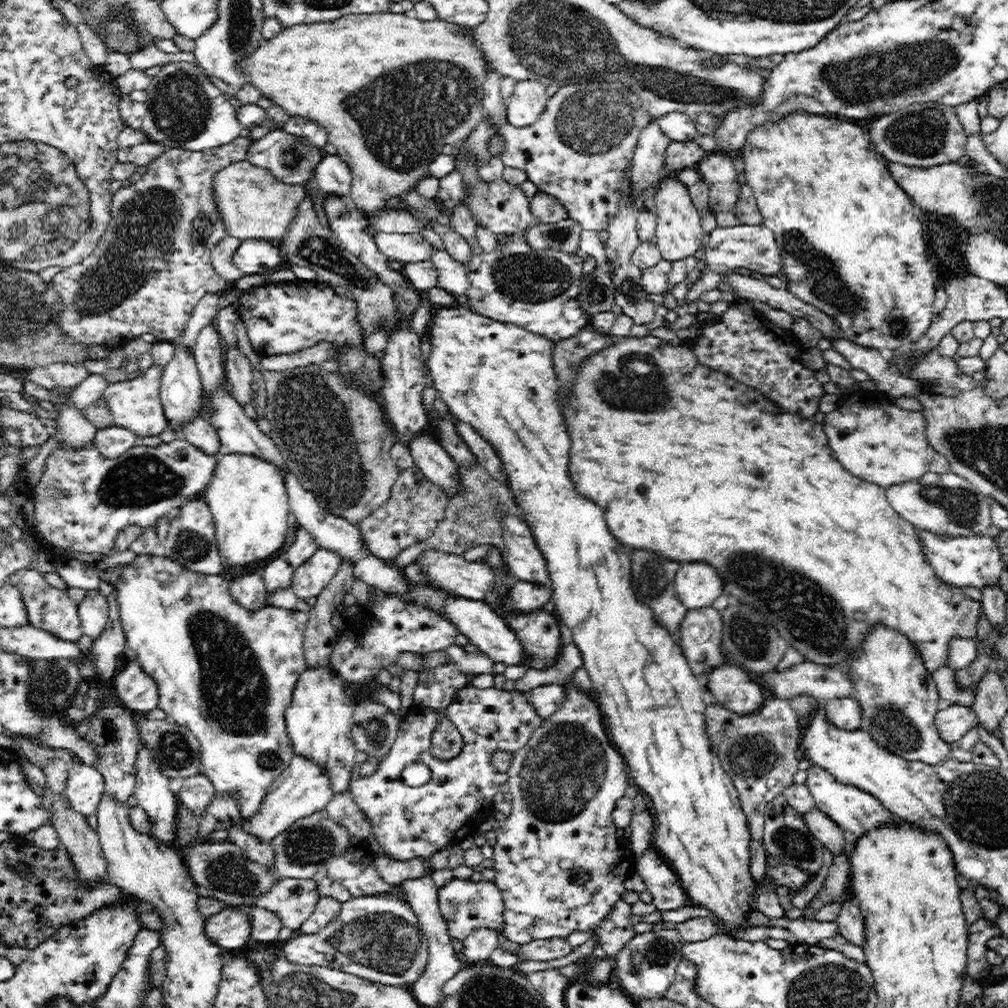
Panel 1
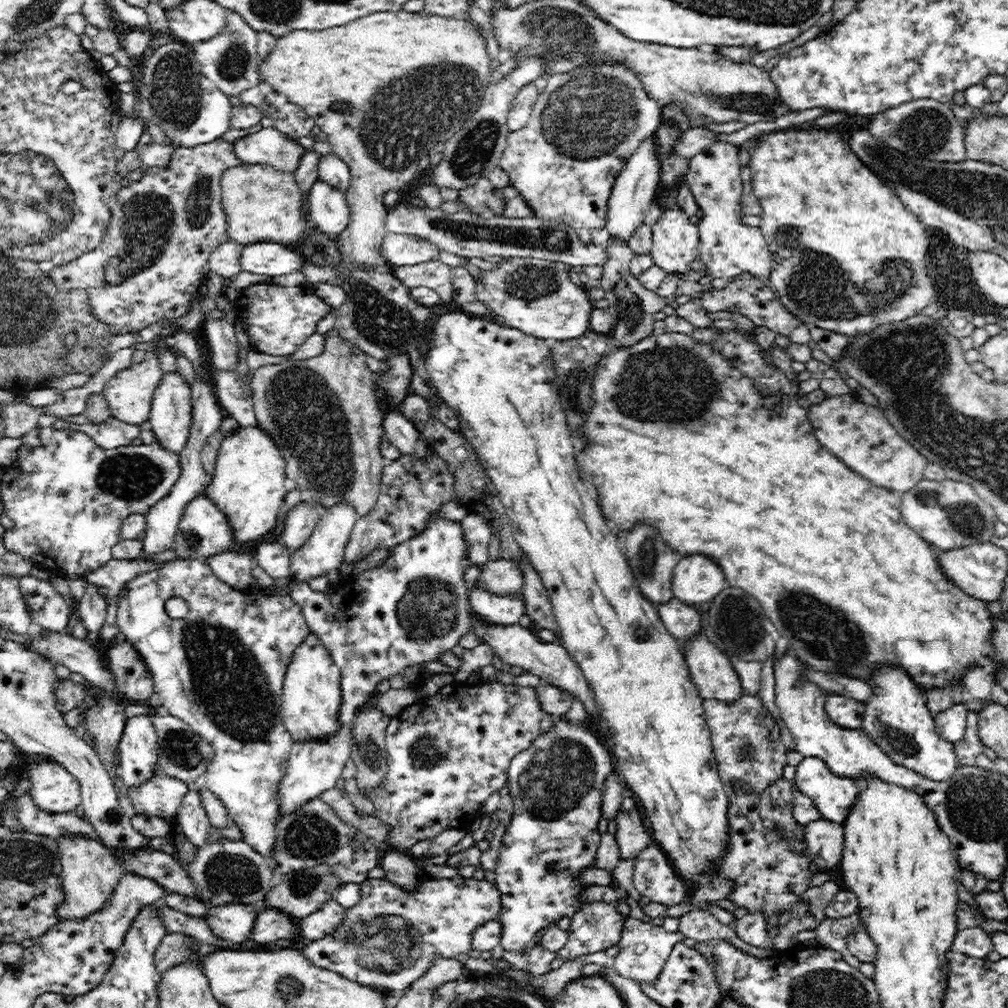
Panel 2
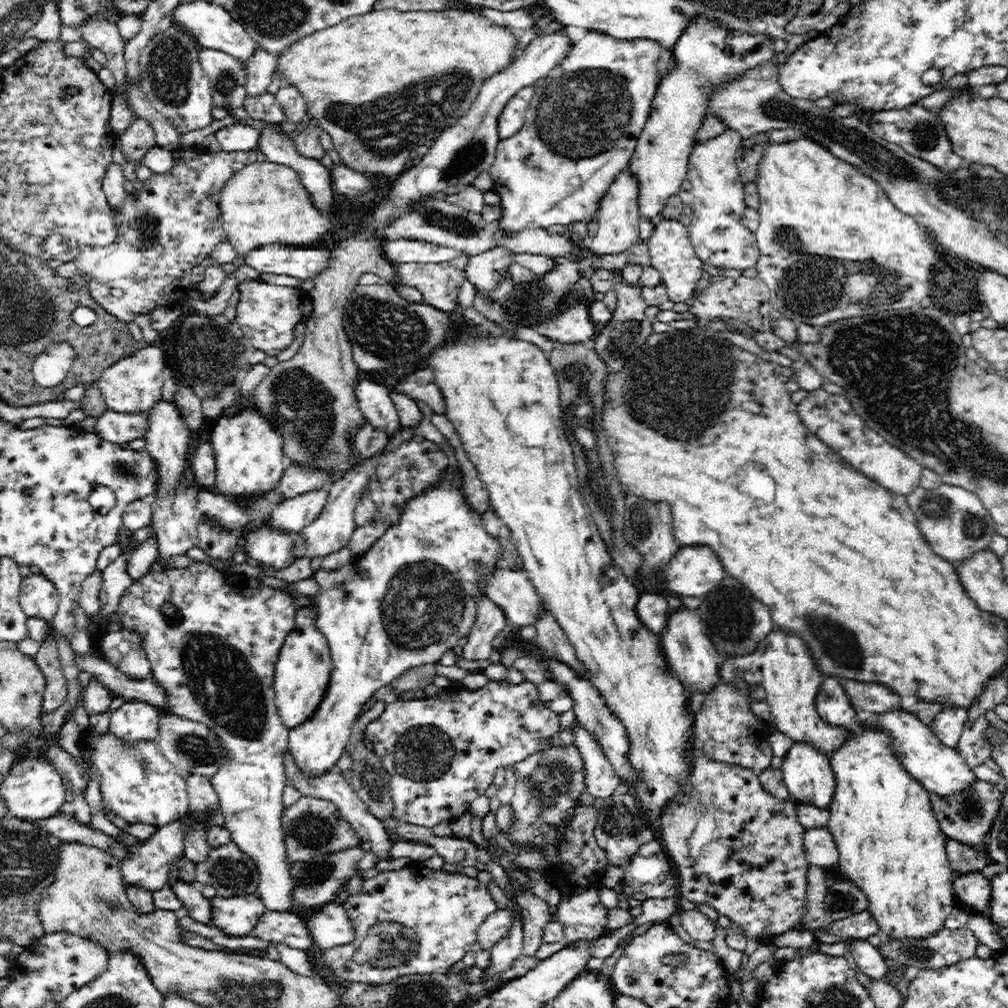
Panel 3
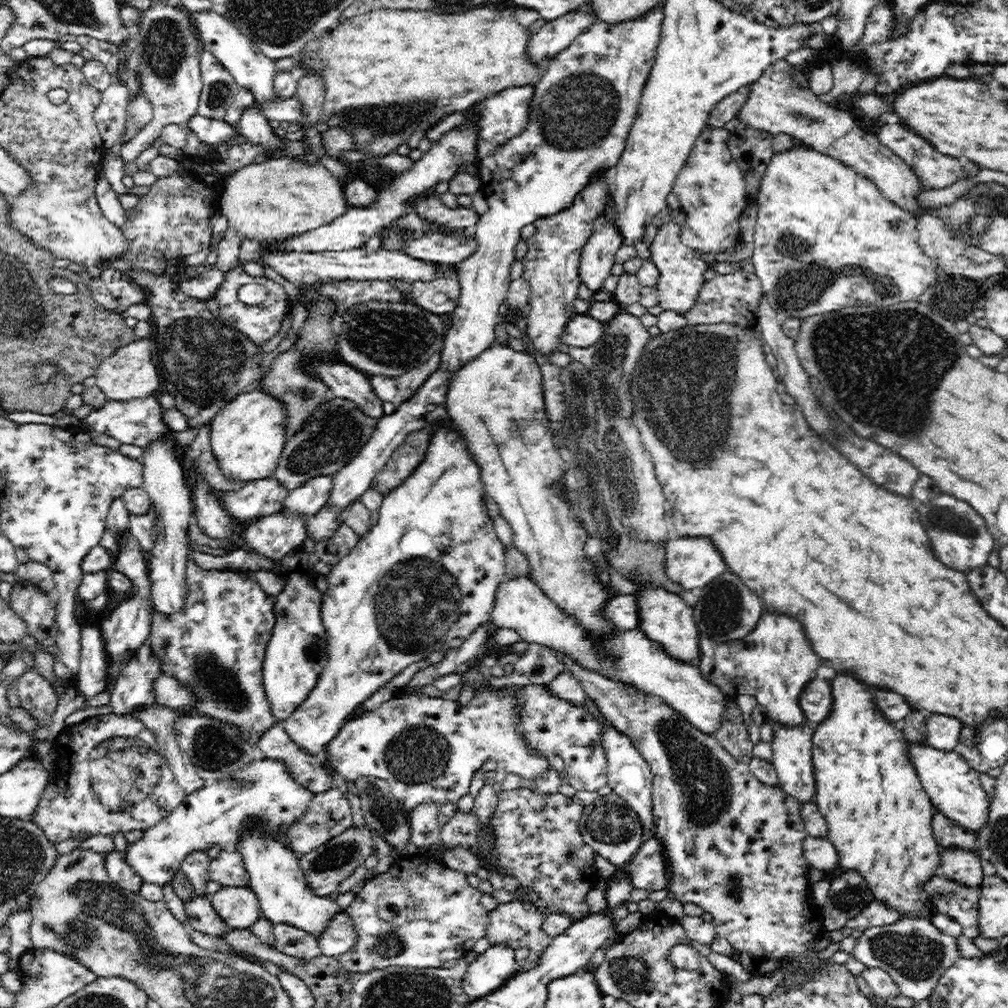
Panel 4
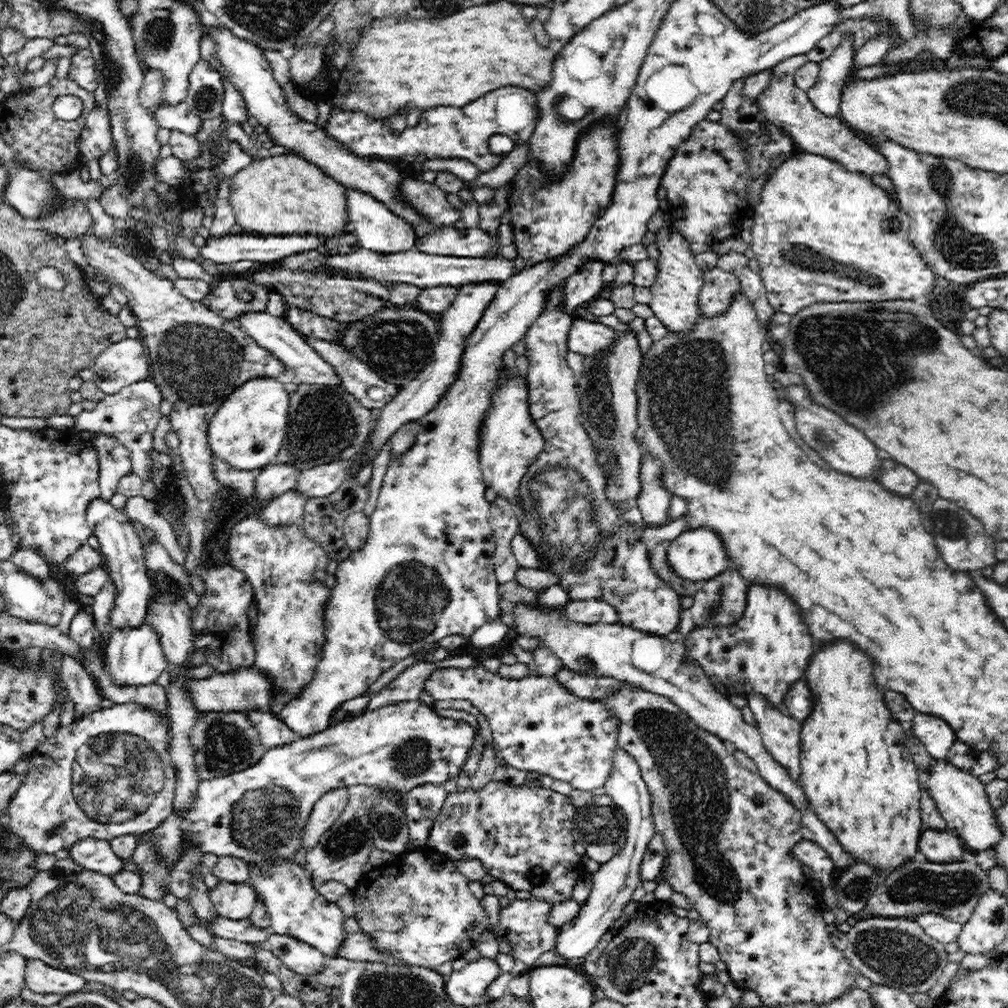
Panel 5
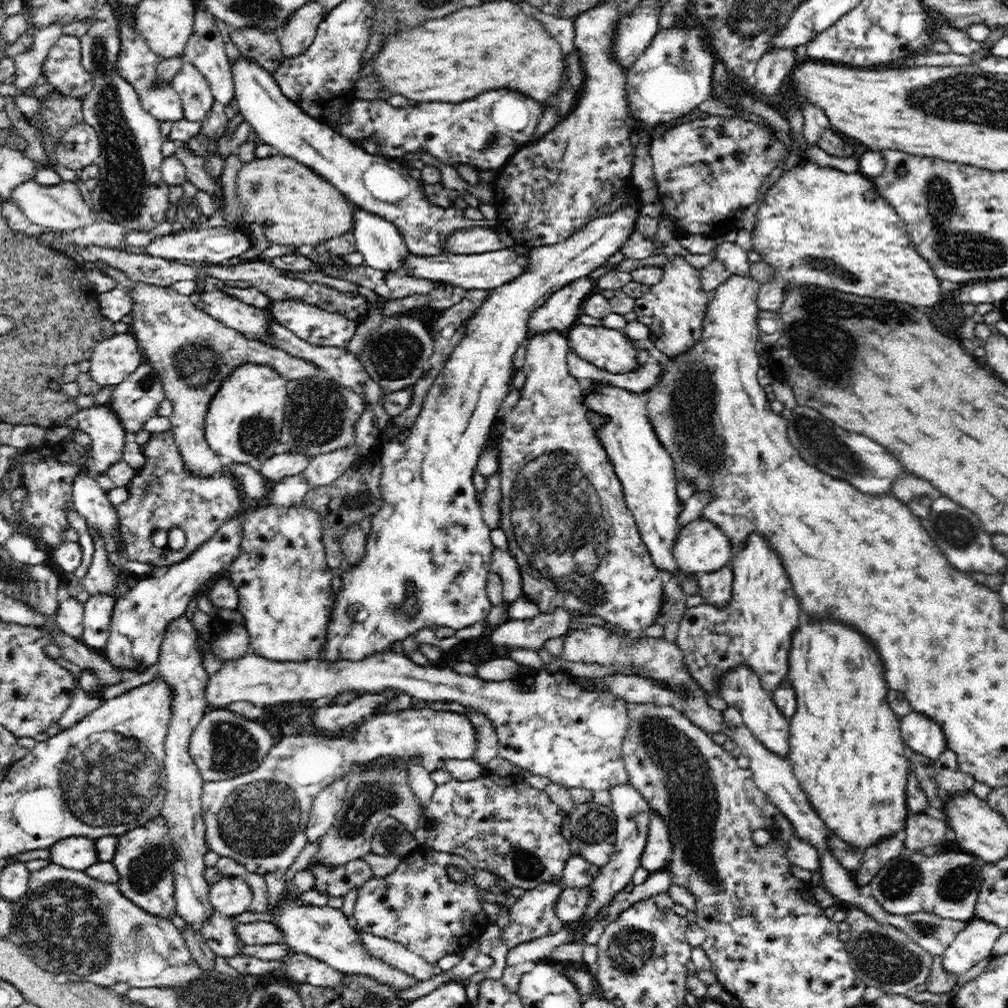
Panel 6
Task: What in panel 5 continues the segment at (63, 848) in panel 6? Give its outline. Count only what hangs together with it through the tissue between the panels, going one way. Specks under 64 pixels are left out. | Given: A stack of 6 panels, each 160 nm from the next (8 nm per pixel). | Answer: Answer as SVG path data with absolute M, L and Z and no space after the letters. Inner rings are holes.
M82 839L69 848L69 857L72 860L76 860L78 865L82 866L84 869L89 869L92 872L98 872L102 875L112 878L116 876L118 872L124 872L124 860L120 858L110 846L110 841L105 841L102 839Z

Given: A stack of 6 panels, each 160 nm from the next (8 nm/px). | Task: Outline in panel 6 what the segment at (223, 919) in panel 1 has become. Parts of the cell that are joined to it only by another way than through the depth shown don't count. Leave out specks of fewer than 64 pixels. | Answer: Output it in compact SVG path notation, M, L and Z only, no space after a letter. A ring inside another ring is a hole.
M224 877L209 885L209 901L217 914L233 917L250 911L253 892L242 877Z

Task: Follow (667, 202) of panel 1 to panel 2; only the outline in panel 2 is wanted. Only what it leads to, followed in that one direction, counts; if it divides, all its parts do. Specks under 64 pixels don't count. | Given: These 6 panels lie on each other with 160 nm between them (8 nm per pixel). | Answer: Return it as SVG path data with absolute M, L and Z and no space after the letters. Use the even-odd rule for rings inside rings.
M675 204L670 210L663 210L660 218L652 226L653 245L650 257L654 265L660 267L666 275L678 275L685 279L691 271L690 263L699 259L699 228L692 221L692 217L685 213L681 205Z

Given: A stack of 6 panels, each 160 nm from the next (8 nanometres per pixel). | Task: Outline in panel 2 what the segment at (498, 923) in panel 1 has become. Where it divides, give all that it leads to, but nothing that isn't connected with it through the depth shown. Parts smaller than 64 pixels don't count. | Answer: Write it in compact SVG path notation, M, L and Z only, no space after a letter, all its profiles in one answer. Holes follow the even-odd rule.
M457 875L455 878L442 879L424 877L415 891L406 891L406 889L398 887L398 885L393 884L385 878L370 879L368 882L360 885L360 888L361 898L358 901L358 904L355 904L352 908L346 908L342 924L339 924L338 928L336 928L330 936L311 941L308 945L304 946L300 952L310 961L310 963L318 968L336 972L340 974L340 976L344 976L348 980L352 980L358 984L376 988L380 987L384 988L384 990L398 993L408 989L419 976L424 975L430 966L432 966L434 960L438 958L456 958L458 954L466 954L471 949L473 932L484 923L498 919L499 912L502 908L501 892L495 887L495 884L490 884L490 882L487 882L485 879L476 880L476 878L473 877L462 878L460 875Z

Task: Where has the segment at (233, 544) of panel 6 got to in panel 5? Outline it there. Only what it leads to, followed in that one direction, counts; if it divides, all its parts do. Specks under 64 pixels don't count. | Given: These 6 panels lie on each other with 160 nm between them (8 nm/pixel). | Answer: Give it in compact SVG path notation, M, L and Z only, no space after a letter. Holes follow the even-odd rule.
M148 623L113 629L100 652L107 673L118 685L131 687L154 684L160 674L167 670L167 660L160 639L156 636L154 627Z

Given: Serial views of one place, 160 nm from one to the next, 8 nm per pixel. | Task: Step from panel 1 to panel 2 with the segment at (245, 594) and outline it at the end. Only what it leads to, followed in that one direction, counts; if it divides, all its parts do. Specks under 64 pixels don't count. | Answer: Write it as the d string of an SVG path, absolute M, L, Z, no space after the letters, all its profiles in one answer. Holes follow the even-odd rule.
M228 549L209 556L207 563L213 573L234 590L247 592L256 587L256 579L252 576L255 559L242 552Z

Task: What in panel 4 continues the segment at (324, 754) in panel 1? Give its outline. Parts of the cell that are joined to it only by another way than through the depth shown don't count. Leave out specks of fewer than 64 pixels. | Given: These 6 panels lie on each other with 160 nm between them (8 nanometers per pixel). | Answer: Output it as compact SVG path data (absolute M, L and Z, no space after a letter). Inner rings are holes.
M300 546L281 559L271 561L273 567L269 571L284 580L285 586L277 595L274 606L277 622L266 647L264 685L274 718L280 722L288 719L317 686L328 655L326 631L321 619L323 593L314 585L314 578L318 575L314 570L314 564L319 561L317 553L307 552Z

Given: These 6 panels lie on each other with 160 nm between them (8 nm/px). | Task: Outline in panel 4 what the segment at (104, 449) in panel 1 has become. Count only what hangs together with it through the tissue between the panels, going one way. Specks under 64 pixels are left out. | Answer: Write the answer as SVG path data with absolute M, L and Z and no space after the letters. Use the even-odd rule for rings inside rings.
M159 393L150 396L149 399L130 400L128 403L119 403L107 400L104 406L99 409L93 409L84 421L90 428L96 432L108 434L124 444L135 444L146 450L146 446L155 440L155 434L162 432L166 428L162 418L163 408L159 402Z

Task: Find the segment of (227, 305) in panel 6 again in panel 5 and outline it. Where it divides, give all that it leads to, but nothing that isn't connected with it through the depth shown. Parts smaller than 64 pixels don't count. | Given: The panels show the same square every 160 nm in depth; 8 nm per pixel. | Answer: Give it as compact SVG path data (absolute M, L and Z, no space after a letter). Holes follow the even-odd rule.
M258 312L257 314L246 314L236 323L239 328L249 334L257 341L262 348L269 350L274 356L284 363L285 370L294 373L293 381L300 384L318 384L322 386L341 386L340 377L335 372L335 368L328 364L318 353L303 339L301 334L294 331L290 324L283 318L272 316L268 312Z

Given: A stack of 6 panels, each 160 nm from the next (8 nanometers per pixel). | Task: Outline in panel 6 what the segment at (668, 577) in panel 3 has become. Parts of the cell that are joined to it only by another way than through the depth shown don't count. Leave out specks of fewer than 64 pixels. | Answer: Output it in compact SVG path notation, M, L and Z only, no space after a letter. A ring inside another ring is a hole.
M698 518L682 527L672 554L677 570L688 574L709 574L726 567L736 551L726 534L713 522Z

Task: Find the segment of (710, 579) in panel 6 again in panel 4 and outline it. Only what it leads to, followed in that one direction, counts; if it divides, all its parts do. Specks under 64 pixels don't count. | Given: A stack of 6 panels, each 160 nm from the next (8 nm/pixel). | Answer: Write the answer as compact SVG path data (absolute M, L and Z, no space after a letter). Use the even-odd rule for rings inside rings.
M728 572L717 576L702 588L702 597L693 606L693 616L697 621L701 638L709 638L718 644L746 638L762 619L765 608L760 598L744 586L739 576Z

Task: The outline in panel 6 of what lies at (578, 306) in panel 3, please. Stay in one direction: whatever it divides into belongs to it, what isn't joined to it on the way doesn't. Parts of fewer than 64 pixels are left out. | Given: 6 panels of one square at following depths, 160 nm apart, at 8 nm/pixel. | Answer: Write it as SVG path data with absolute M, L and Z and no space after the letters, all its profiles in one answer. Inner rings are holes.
M576 323L566 336L570 350L602 370L628 374L641 367L636 360L636 348L622 331Z

